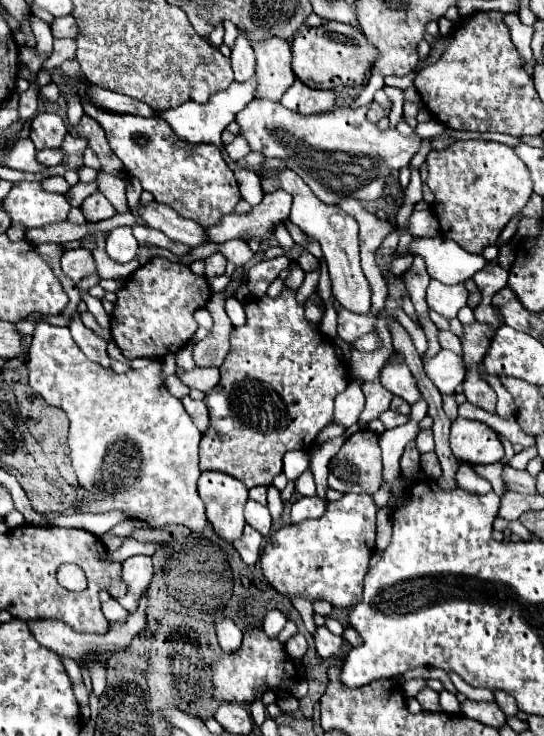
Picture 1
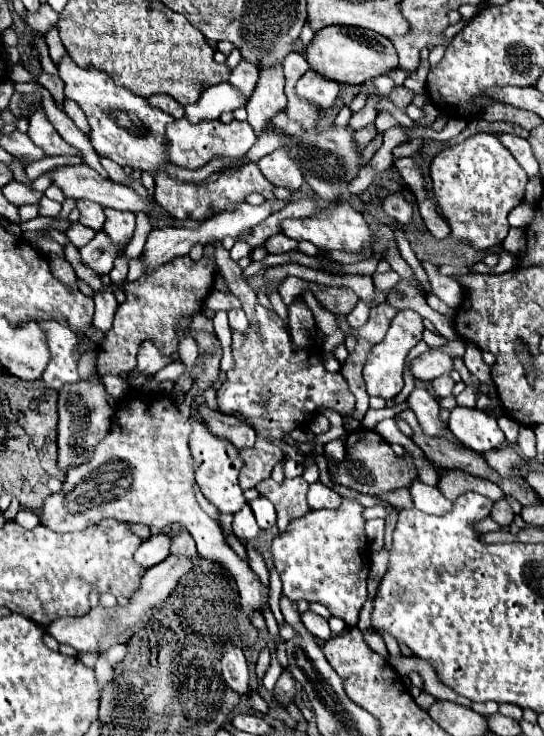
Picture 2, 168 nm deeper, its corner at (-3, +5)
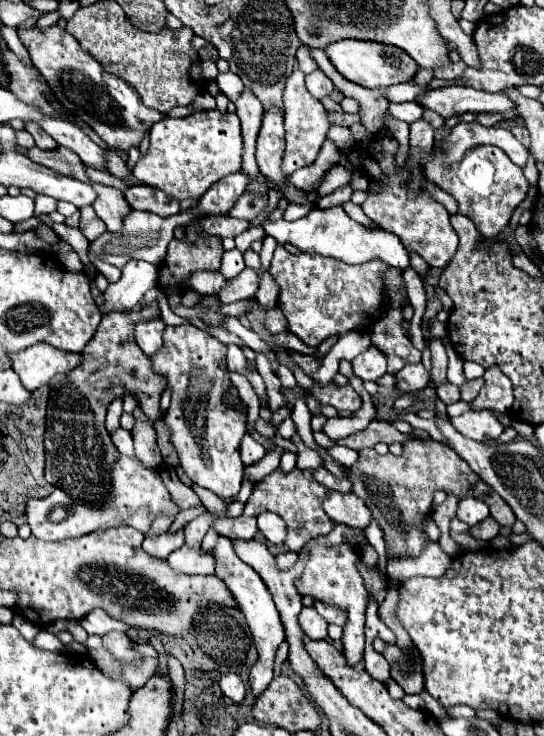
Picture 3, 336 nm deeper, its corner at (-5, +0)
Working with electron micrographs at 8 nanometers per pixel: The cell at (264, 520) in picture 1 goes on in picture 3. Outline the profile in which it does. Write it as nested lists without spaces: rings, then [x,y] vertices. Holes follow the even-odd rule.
[[[261,512],[257,516],[257,522],[259,522],[259,530],[261,534],[273,542],[273,544],[283,544],[283,538],[285,538],[285,522],[283,518],[279,518],[275,512]]]

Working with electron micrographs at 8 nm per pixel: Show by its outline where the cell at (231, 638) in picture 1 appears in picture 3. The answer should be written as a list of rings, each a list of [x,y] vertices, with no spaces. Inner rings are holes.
[[[229,672],[221,678],[221,692],[235,702],[241,702],[245,698],[245,690],[247,690],[247,686],[239,674]]]

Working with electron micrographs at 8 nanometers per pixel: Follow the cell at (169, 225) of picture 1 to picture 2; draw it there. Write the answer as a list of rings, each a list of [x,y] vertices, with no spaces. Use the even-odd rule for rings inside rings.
[[[87,165],[77,167],[55,167],[47,171],[51,175],[51,185],[57,185],[65,197],[89,199],[103,207],[117,211],[151,211],[151,205],[143,201],[133,189],[127,191],[125,185],[103,179],[97,171]],[[129,197],[129,201],[127,201]]]

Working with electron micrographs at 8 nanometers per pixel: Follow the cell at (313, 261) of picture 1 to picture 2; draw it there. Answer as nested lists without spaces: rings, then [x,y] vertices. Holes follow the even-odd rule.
[[[277,233],[265,241],[265,249],[269,253],[287,253],[287,251],[295,251],[295,247],[297,247],[297,241],[289,239],[281,233]]]

